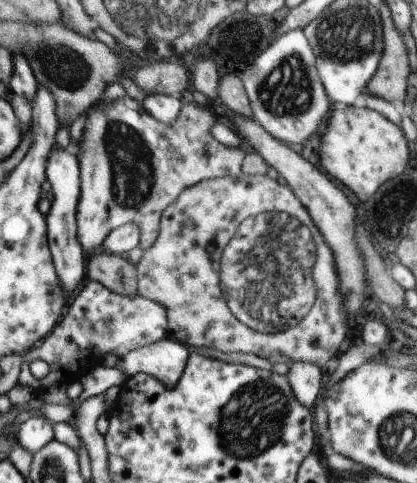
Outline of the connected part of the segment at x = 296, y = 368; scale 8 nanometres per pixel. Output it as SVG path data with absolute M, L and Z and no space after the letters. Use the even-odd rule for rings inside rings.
M295 361L287 364L287 366L289 368L285 376L294 396L306 407L313 406L321 378L319 366L303 361Z

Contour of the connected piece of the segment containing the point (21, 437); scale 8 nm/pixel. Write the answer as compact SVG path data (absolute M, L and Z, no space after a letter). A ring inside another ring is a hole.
M32 415L31 418L20 424L16 442L23 450L33 454L49 444L53 438L51 422L43 416Z

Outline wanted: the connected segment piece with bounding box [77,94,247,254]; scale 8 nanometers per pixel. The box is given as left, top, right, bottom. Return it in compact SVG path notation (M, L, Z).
M124 95L112 103L93 105L87 110L85 130L81 138L81 154L77 156L81 166L81 196L77 204L77 236L82 249L89 254L105 242L113 230L125 223L135 223L139 229L138 246L144 251L159 236L160 219L176 196L184 188L192 187L203 179L237 177L241 174L247 149L230 147L213 139L209 128L216 118L203 105L185 103L177 116L167 124L154 119L135 99Z

